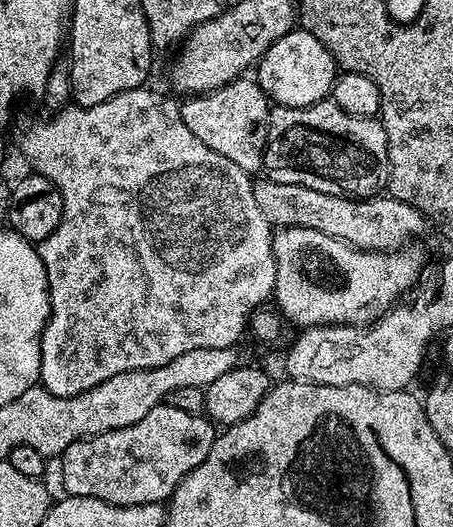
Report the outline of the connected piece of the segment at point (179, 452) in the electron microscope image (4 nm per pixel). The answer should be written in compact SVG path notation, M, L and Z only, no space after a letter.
M160 404L128 428L68 444L60 456L63 491L69 496L88 496L117 506L165 503L180 480L208 456L215 437L216 426L209 418Z

